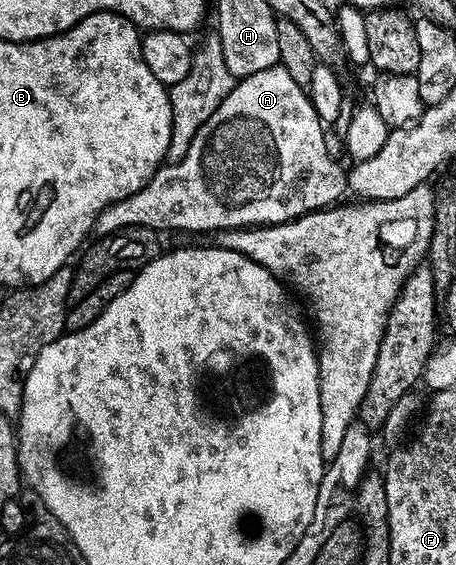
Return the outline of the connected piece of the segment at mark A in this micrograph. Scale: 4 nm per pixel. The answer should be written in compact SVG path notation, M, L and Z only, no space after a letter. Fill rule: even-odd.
M279 65L260 69L260 73L252 73L239 78L228 93L228 97L224 97L224 101L220 101L218 108L196 129L196 137L192 137L184 157L178 163L159 167L158 172L150 178L148 185L144 185L142 191L137 191L134 195L124 197L110 207L104 208L94 223L93 234L98 237L112 235L125 227L152 227L159 233L165 233L165 231L207 231L207 233L213 233L219 229L245 229L255 225L289 223L290 220L299 219L310 211L320 211L335 206L341 200L338 198L344 193L347 194L347 172L343 168L338 168L340 166L339 160L330 157L327 150L324 149L324 135L324 124L319 119L314 106L310 104L307 88L296 85L296 81L292 81L292 73L288 73L288 69Z

